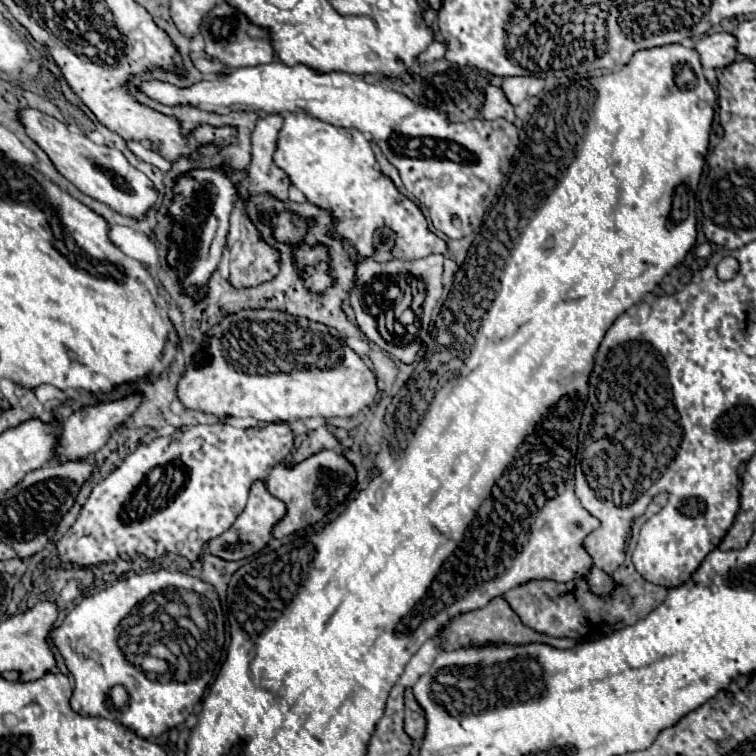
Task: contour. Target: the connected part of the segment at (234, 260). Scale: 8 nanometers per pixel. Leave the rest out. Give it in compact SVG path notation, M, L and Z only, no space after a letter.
M242 206L240 238L230 246L230 278L234 288L252 288L280 272L280 252L272 248Z

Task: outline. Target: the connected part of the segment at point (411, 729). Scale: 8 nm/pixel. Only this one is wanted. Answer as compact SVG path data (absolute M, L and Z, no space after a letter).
M406 690L406 718L404 718L404 728L408 732L408 736L416 742L420 742L424 738L426 732L426 716L424 710L420 708L420 704L416 702L412 690Z

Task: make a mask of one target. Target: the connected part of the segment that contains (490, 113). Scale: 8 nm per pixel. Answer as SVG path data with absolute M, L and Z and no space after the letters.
M488 84L488 88L484 88L484 104L480 108L480 116L484 120L504 118L504 120L512 122L514 120L514 106L506 100L504 92L498 86Z

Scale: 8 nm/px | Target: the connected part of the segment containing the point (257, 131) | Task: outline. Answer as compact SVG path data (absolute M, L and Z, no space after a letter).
M262 114L252 132L252 162L248 166L248 194L272 194L278 200L288 200L290 180L284 170L280 170L272 154L276 150L276 136L282 128L280 114Z

